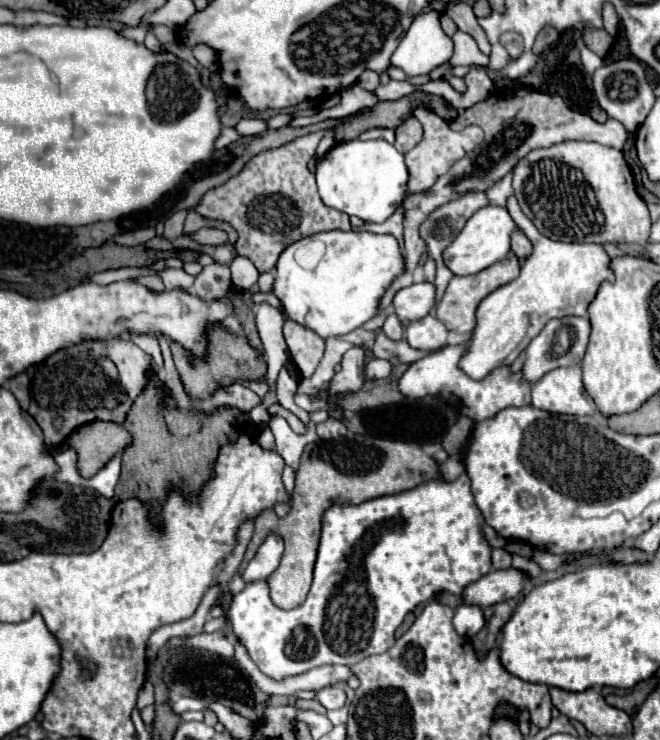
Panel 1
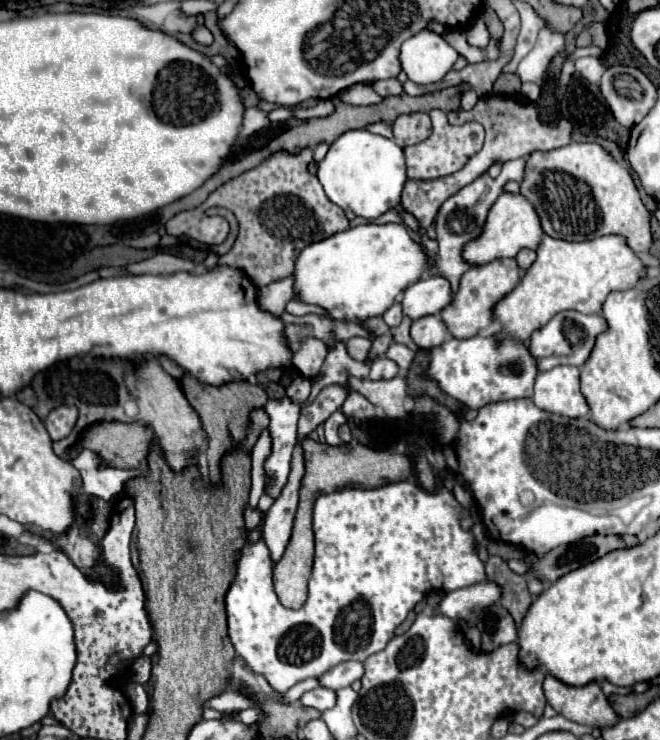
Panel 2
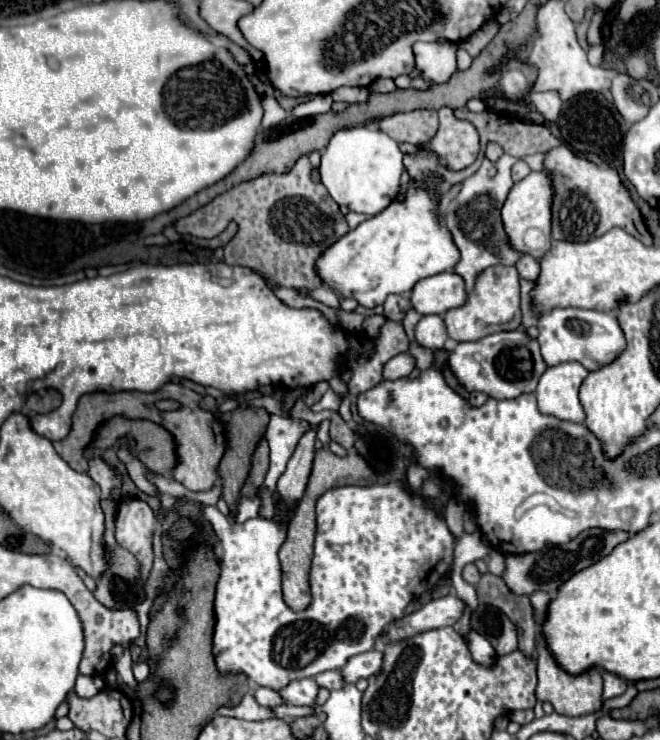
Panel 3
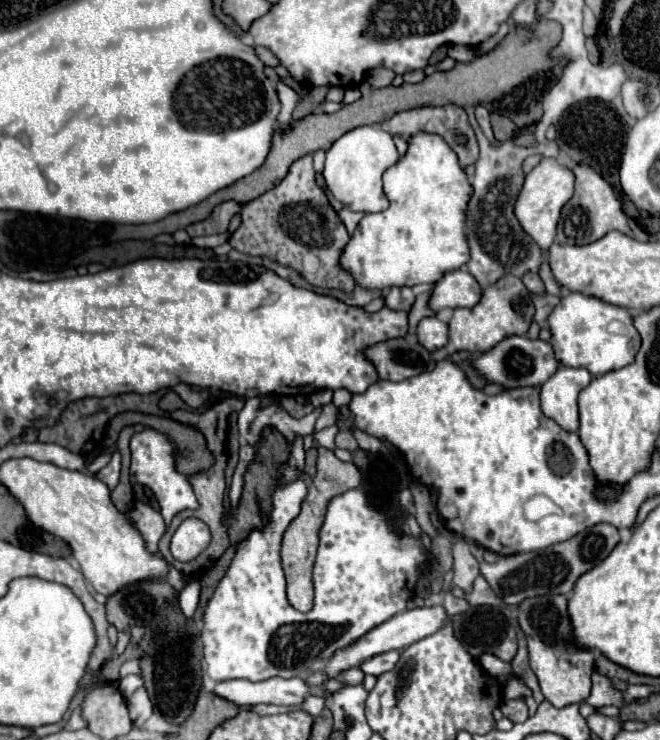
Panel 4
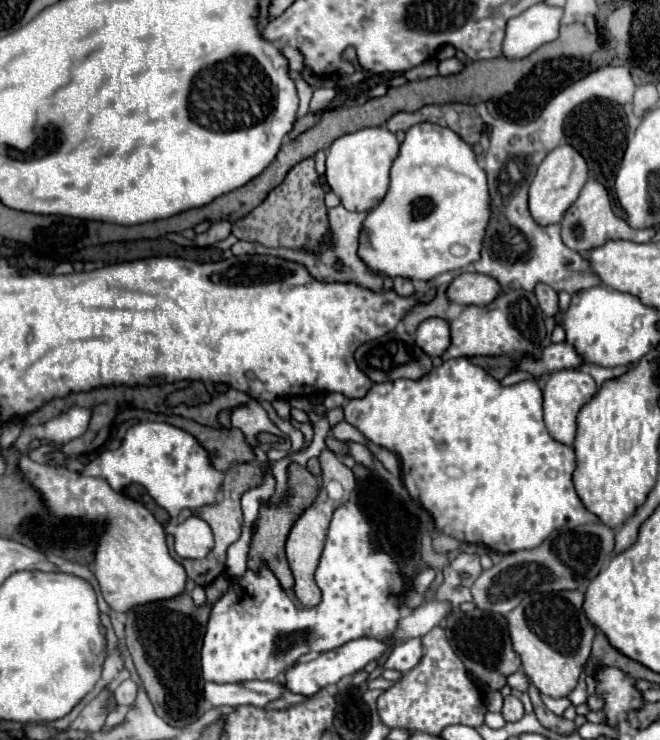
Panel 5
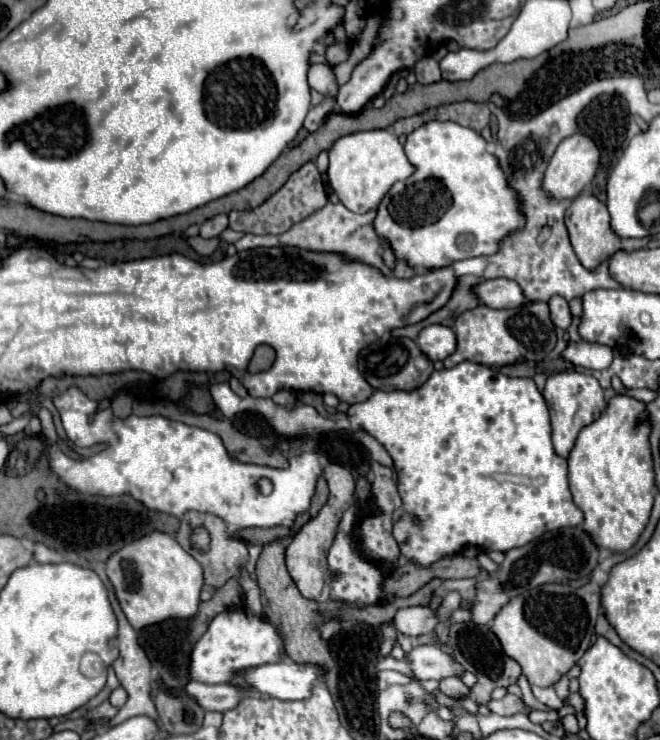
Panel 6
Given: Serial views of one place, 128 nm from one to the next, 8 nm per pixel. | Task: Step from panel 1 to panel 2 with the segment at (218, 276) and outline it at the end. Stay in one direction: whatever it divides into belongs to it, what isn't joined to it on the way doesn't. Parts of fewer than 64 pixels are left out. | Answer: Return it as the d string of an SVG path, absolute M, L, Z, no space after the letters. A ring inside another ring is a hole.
M302 148L298 154L278 150L272 156L264 158L260 166L220 186L198 208L184 210L182 214L178 214L186 218L176 220L174 216L172 220L168 220L166 232L170 236L176 236L176 222L178 222L178 234L180 236L188 234L188 230L184 228L188 228L190 214L204 212L210 206L222 206L234 212L240 224L240 234L232 250L220 256L216 266L232 266L244 270L258 288L274 280L292 276L294 258L304 246L316 240L324 240L348 228L348 218L344 210L326 198L318 178L308 172L308 162L312 162L312 148ZM156 254L154 258L148 258L148 260L142 260L142 262L126 266L126 270L130 274L160 274L160 276L170 276L170 274L176 274L176 272L192 272L194 264L186 264L184 260L174 258L174 256Z

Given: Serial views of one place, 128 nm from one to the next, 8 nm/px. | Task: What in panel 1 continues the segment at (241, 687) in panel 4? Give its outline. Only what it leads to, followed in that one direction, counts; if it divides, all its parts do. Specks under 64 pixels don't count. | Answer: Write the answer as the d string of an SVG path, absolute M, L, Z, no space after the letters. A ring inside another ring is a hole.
M338 686L334 688L322 688L318 690L318 696L316 696L328 710L334 710L334 708L342 708L344 702L346 702L346 692Z

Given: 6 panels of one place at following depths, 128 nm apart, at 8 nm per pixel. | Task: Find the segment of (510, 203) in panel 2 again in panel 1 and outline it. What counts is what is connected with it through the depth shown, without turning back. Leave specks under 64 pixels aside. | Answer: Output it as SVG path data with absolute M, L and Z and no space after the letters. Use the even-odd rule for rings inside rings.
M484 206L480 208L460 230L460 236L444 250L444 264L454 276L476 274L494 262L502 260L510 252L510 234L516 228L516 222L510 218L506 208Z

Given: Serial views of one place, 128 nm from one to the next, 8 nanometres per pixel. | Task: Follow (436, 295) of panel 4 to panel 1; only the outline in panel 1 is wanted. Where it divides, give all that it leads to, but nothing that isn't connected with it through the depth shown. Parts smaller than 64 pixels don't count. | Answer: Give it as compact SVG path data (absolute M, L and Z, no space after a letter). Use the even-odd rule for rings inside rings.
M428 282L412 284L408 288L402 288L394 296L394 310L396 316L402 322L412 322L418 318L424 318L430 308L434 306L434 286Z

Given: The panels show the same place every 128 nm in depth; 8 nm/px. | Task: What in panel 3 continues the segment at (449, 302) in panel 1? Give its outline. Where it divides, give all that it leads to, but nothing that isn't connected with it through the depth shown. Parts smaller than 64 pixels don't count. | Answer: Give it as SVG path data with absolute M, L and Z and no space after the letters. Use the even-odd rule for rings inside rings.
M496 264L496 266L480 272L472 292L468 294L468 300L458 308L448 310L444 314L444 322L448 328L448 336L452 340L474 342L474 340L480 340L488 334L506 330L510 320L514 320L514 328L518 328L520 316L522 314L520 314L520 276L518 276L518 270L514 266Z

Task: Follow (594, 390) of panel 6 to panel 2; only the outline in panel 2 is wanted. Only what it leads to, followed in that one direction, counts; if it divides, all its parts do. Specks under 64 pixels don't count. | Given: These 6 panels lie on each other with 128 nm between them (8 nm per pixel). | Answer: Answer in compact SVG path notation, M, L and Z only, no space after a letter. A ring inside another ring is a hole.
M556 366L548 372L540 372L532 400L538 408L568 418L582 418L590 412L580 392L580 370L576 366Z

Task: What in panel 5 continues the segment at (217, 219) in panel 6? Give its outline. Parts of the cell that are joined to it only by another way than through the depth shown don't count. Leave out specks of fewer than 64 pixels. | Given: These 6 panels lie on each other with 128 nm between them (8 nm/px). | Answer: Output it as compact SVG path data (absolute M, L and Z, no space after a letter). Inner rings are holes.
M220 220L220 222L212 224L208 232L198 234L194 242L196 242L196 246L212 246L212 244L216 244L220 240L226 240L230 236L230 232L232 232L232 224L226 222L226 220Z

